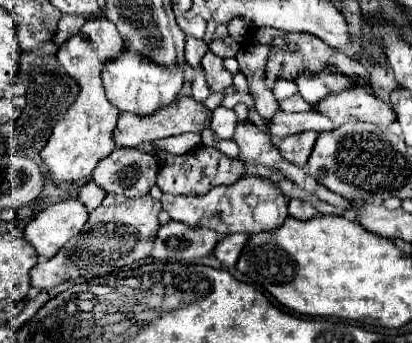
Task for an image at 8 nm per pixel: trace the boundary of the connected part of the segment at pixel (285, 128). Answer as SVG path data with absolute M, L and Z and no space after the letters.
M279 110L269 120L267 128L275 140L281 140L283 136L291 136L293 132L305 132L305 128L315 132L325 132L325 130L333 130L335 126L331 124L331 120L325 120L325 116L317 116L317 112L291 114Z

